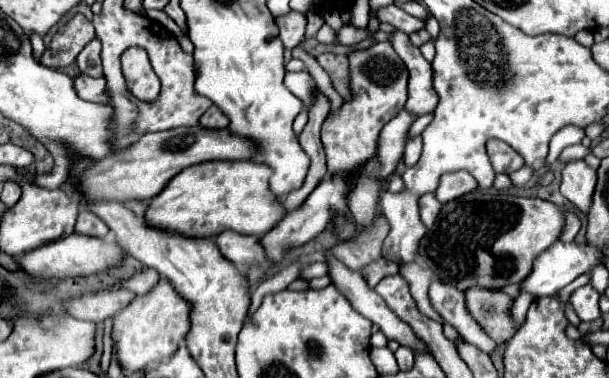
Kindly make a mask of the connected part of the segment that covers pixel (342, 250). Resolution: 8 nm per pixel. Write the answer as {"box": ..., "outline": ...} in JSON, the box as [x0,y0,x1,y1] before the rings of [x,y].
{"box":[335,216,389,270],"outline":[[[379,216],[373,224],[371,230],[367,230],[365,234],[359,234],[355,240],[345,242],[345,244],[337,244],[337,252],[335,256],[339,260],[343,260],[349,268],[361,270],[365,264],[381,258],[381,246],[383,246],[383,238],[387,238],[389,234],[389,226],[387,226],[387,218]]]}

